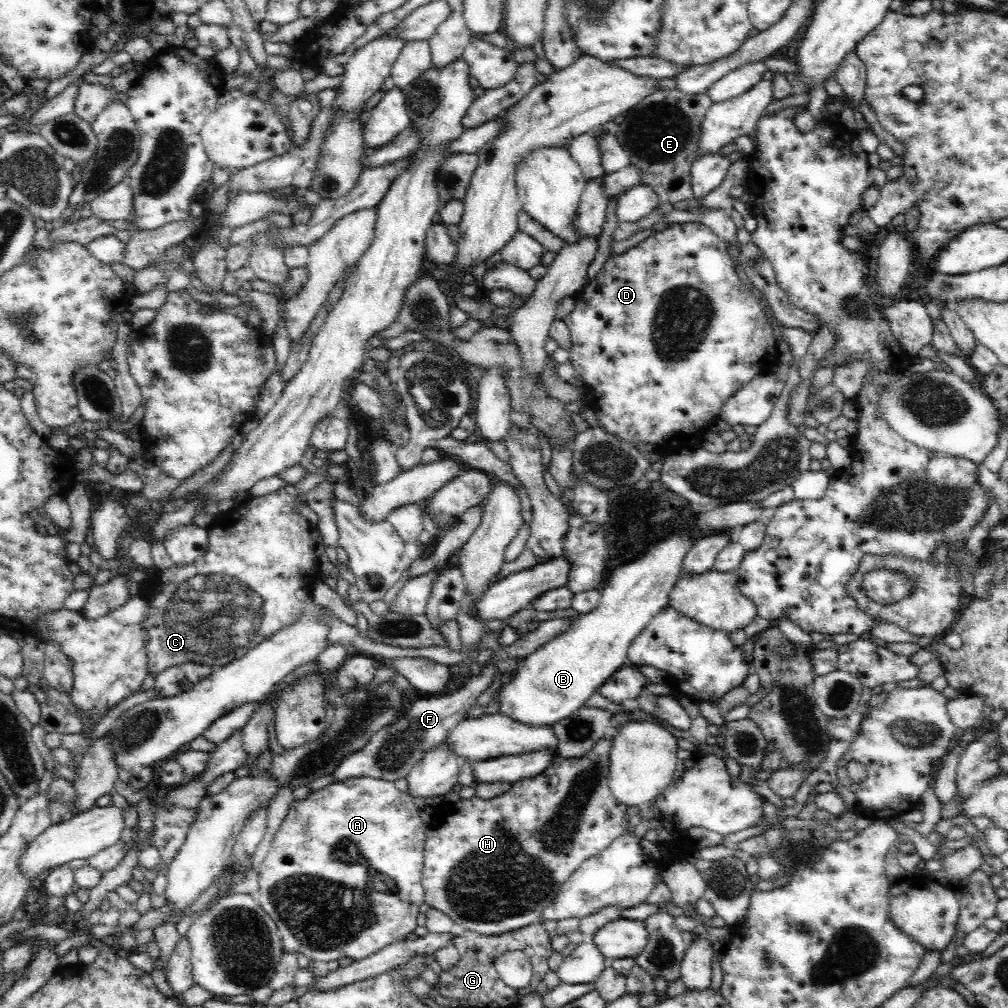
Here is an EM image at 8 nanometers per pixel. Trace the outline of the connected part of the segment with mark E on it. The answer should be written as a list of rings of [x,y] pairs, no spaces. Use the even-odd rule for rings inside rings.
[[[676,89],[660,90],[654,96],[640,101],[636,108],[632,108],[626,114],[627,120],[618,128],[617,140],[630,158],[630,165],[640,169],[642,183],[652,187],[658,195],[660,204],[666,204],[668,208],[677,202],[687,201],[694,197],[691,167],[698,158],[698,144],[701,136],[701,126],[704,116],[707,116],[713,102],[706,93],[686,95],[685,92]]]

